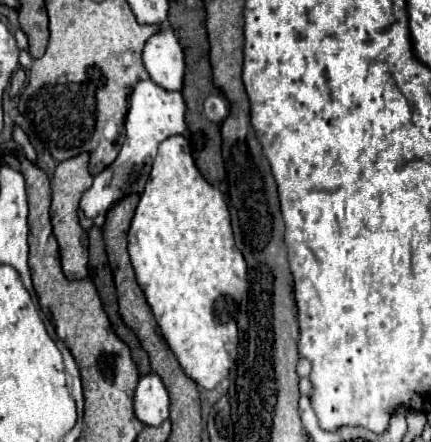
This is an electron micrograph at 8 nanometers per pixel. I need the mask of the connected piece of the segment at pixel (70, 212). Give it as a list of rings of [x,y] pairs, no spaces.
[[[81,153],[73,159],[61,161],[53,175],[53,203],[51,203],[51,223],[53,233],[59,241],[61,265],[67,279],[85,279],[87,277],[87,231],[79,223],[79,201],[81,195],[91,187],[93,177],[89,175],[89,153]]]

